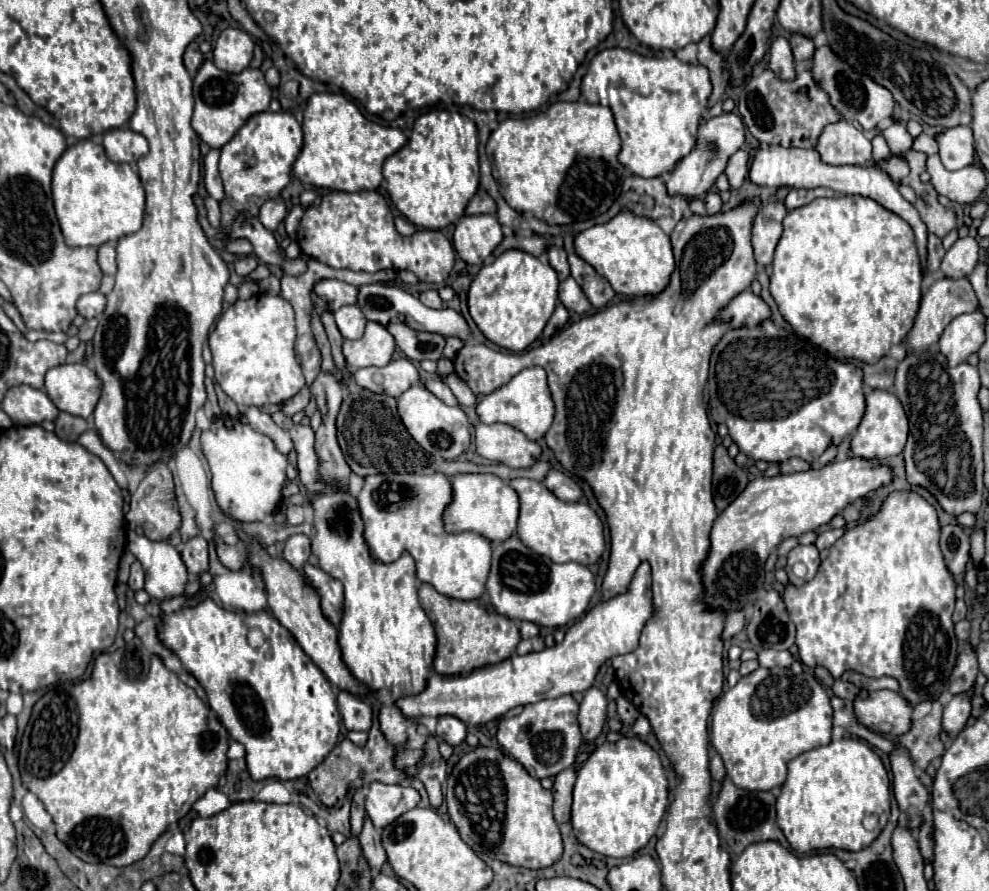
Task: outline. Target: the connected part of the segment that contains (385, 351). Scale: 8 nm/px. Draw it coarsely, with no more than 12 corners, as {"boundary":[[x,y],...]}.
{"boundary":[[367,321],[361,339],[343,341],[351,369],[383,367],[395,351],[393,335]]}

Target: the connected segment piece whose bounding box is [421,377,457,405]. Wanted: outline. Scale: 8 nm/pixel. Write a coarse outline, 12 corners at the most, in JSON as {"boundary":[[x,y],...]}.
{"boundary":[[421,377],[421,385],[447,405],[457,405],[455,395],[441,379]]}

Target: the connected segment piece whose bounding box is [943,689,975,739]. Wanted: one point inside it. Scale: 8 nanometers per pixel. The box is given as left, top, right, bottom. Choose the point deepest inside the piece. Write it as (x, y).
(955, 716)

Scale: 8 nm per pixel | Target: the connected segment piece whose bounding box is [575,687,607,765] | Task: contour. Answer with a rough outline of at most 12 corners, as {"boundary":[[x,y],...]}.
{"boundary":[[591,687],[581,701],[583,743],[575,763],[585,763],[589,745],[607,721],[607,695]]}

